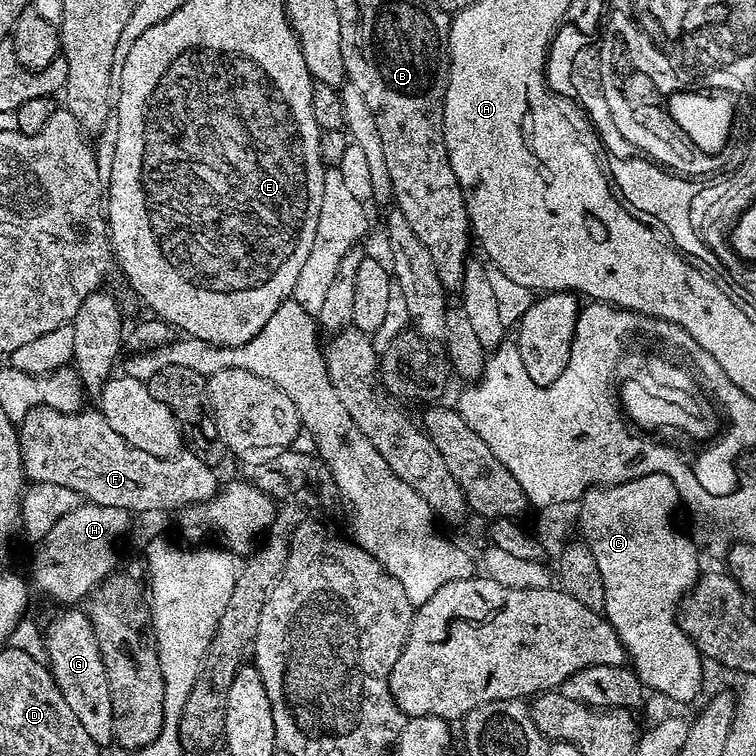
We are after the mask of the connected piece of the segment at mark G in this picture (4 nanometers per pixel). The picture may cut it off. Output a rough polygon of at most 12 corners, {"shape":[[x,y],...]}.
{"shape":[[64,606],[43,633],[70,710],[115,741],[108,671],[87,611]]}

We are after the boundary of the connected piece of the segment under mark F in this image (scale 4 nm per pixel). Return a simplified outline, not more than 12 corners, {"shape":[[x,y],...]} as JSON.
{"shape":[[98,410],[19,421],[29,481],[139,512],[215,496],[191,450],[155,456]]}

